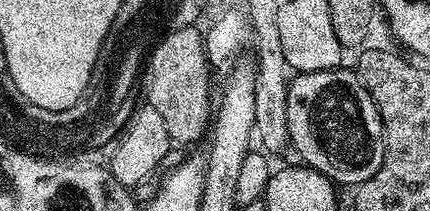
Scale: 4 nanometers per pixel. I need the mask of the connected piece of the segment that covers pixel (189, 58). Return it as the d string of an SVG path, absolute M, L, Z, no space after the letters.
M192 27L189 29L176 31L173 35L165 36L162 40L162 44L159 44L159 52L153 59L149 59L145 62L145 73L147 69L147 97L145 97L146 104L152 105L155 110L161 114L161 119L165 122L165 128L169 131L172 142L176 146L190 147L194 141L204 140L205 134L208 132L209 126L213 121L213 97L211 101L211 72L213 72L213 66L210 61L207 60L207 43L202 32L198 33L198 28Z

